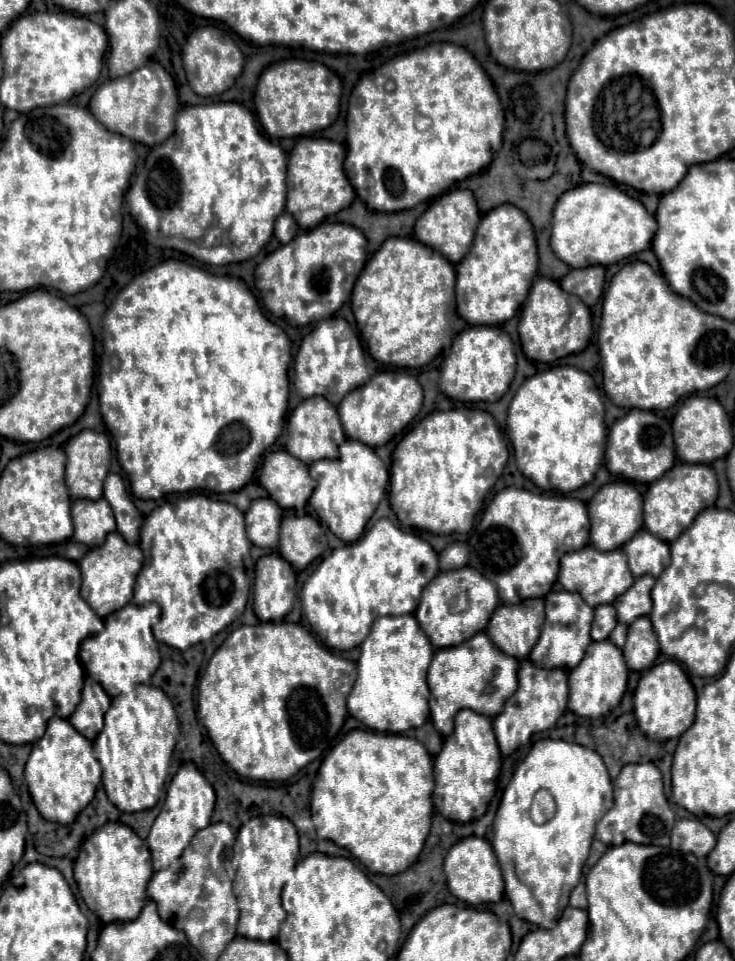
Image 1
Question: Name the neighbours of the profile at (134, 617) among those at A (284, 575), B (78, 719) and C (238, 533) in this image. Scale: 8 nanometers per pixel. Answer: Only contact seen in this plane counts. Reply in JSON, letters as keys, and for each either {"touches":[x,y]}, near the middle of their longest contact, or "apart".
{"A":"apart","B":{"touches":[101,686]},"C":{"touches":[157,621]}}

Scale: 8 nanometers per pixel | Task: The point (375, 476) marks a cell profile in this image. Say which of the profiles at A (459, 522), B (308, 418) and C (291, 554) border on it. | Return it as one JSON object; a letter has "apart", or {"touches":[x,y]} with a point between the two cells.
{"A":{"touches":[388,481]},"B":{"touches":[330,458]},"C":{"touches":[322,524]}}

